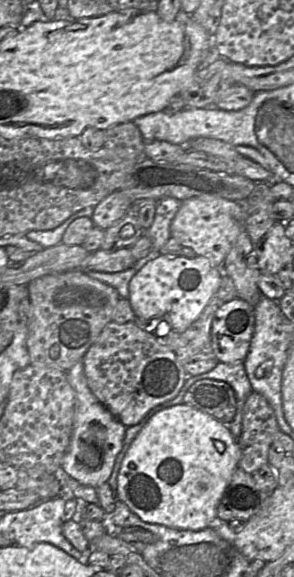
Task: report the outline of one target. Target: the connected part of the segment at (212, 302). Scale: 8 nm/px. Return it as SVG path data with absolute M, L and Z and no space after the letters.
M223 275L220 286L211 297L199 317L183 332L175 332L171 325L164 319L142 320L135 318L134 323L143 331L168 346L176 355L178 361L188 375L199 375L212 370L218 363L211 342L211 325L217 310L227 302L237 298L237 292L232 280Z

